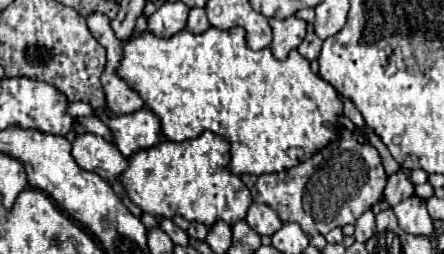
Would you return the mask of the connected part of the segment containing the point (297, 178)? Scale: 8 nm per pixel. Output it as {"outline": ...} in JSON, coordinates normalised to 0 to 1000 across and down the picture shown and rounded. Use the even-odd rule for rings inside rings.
{"outline":[[[770,504],[770,543],[761,559],[748,559],[734,575],[734,591],[721,591],[707,622],[694,622],[689,638],[676,638],[671,654],[635,677],[635,685],[590,685],[581,717],[568,740],[568,780],[572,795],[604,803],[617,819],[631,850],[635,874],[667,874],[680,890],[680,906],[703,929],[703,921],[739,921],[752,898],[770,898],[779,882],[802,882],[815,835],[833,827],[847,795],[860,787],[865,772],[865,732],[869,732],[869,677],[860,661],[856,606],[847,583],[833,567],[806,567],[793,520]]]}

